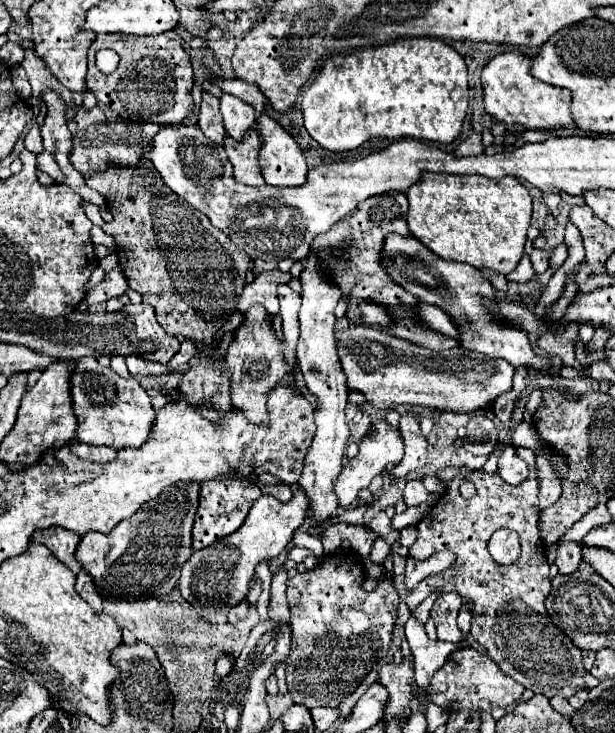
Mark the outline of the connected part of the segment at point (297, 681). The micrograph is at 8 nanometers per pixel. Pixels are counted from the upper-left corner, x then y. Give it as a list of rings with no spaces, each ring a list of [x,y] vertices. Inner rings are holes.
[[[351,553],[329,555],[315,569],[297,573],[293,579],[287,581],[287,599],[291,607],[289,623],[293,629],[293,643],[285,665],[287,665],[289,693],[297,705],[303,705],[307,709],[337,707],[349,695],[353,705],[353,701],[361,697],[363,689],[367,691],[375,683],[377,673],[385,663],[387,649],[393,643],[399,595],[389,581],[383,581],[375,591],[367,593],[361,589],[363,581],[365,581],[363,563]]]

